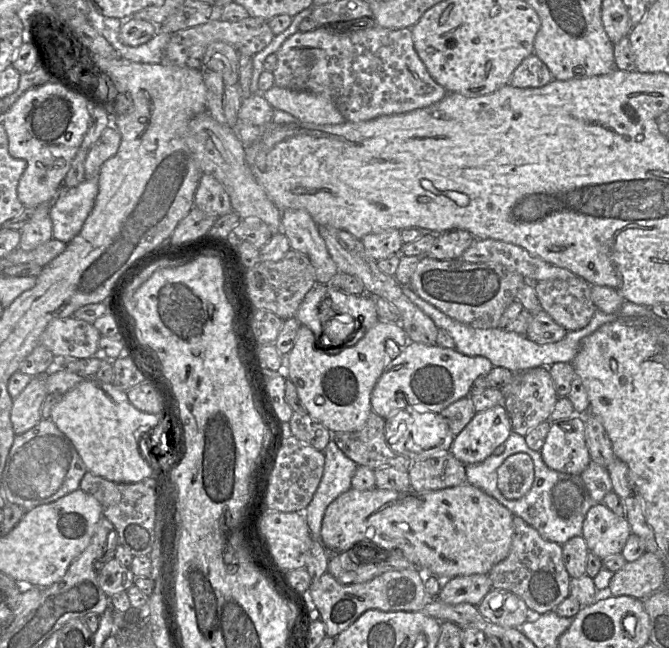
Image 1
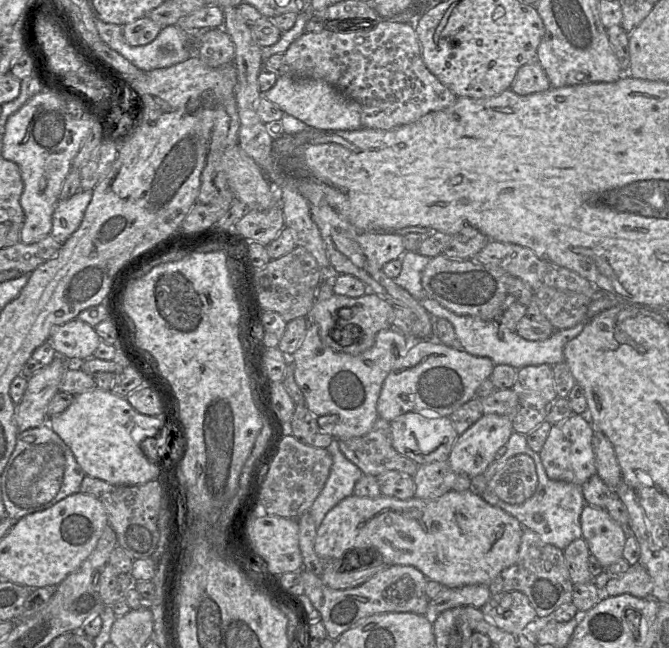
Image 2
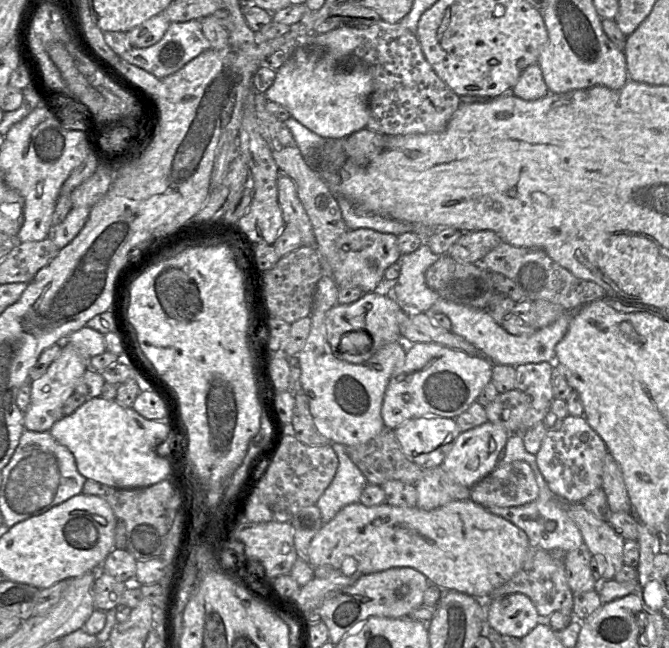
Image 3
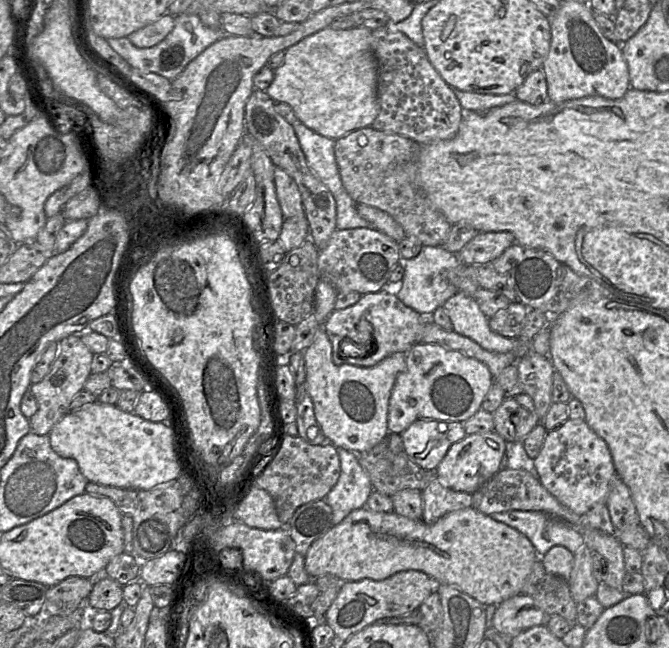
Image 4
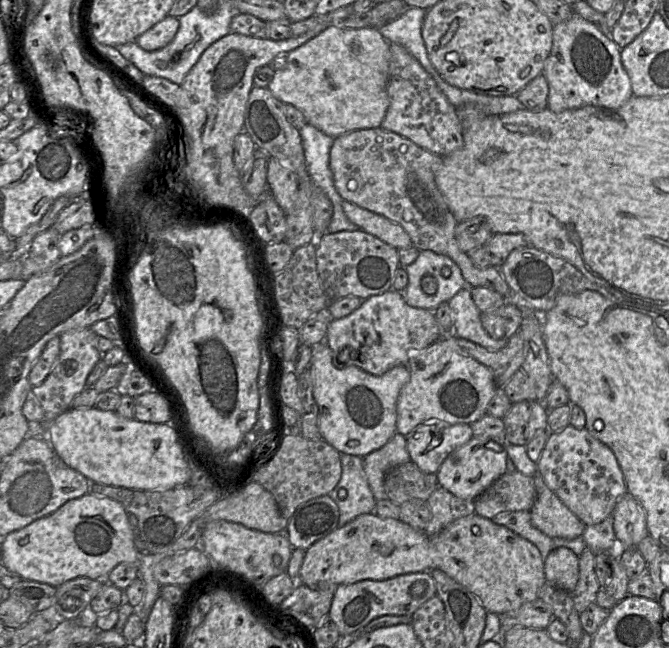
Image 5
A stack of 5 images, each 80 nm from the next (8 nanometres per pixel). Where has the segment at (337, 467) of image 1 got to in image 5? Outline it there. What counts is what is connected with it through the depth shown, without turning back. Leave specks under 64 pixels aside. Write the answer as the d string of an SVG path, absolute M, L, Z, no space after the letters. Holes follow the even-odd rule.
M341 453L341 477L328 495L339 508L338 527L349 523L357 516L374 512L376 500L363 470L363 457ZM339 489L347 491L346 497L338 497Z

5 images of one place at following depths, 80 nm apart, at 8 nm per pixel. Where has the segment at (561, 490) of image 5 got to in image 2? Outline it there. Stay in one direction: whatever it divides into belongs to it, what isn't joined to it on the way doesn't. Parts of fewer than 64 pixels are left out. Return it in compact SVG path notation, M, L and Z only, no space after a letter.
M572 414L564 421L551 426L549 435L539 452L548 478L583 485L597 474L592 447L594 427L586 415Z

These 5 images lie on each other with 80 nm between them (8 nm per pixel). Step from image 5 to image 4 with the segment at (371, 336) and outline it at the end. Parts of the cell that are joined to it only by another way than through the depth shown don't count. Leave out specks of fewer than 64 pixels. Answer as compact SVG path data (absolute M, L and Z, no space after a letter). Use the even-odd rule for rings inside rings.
M384 291L363 294L354 305L341 310L334 309L324 323L324 329L332 346L332 361L337 366L350 364L372 367L392 353L407 353L413 345L421 343L427 318L405 306L394 294ZM346 338L358 344L371 344L371 351L362 358L343 357L341 344Z

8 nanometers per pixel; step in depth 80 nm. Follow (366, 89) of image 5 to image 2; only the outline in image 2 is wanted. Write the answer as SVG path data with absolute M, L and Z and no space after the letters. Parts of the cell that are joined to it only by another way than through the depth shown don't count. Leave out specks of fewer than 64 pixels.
M279 73L274 86L262 94L284 113L318 131L354 131L362 127L360 105L336 87L322 80L297 78Z

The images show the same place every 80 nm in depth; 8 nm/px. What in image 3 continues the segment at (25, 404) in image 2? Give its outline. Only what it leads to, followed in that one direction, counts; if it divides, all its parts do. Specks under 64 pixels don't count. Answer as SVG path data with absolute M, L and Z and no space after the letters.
M64 341L56 344L61 344L59 355L40 378L30 383L30 404L24 412L25 430L35 432L50 431L54 423L63 417L64 403L75 392L77 380L89 368L88 359L90 357L84 357L71 343Z

